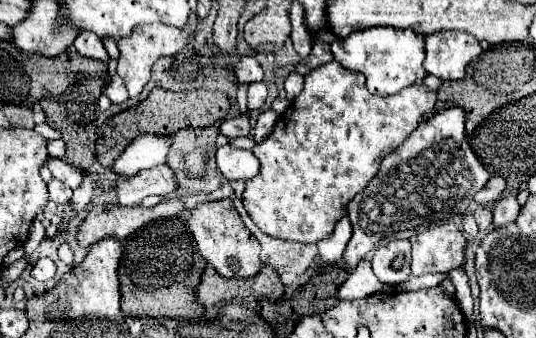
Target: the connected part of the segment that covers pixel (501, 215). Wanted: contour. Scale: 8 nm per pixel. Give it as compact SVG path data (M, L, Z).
M508 194L508 196L500 198L494 206L494 226L502 228L502 226L514 222L518 216L518 210L520 210L520 204L516 200L516 194Z

